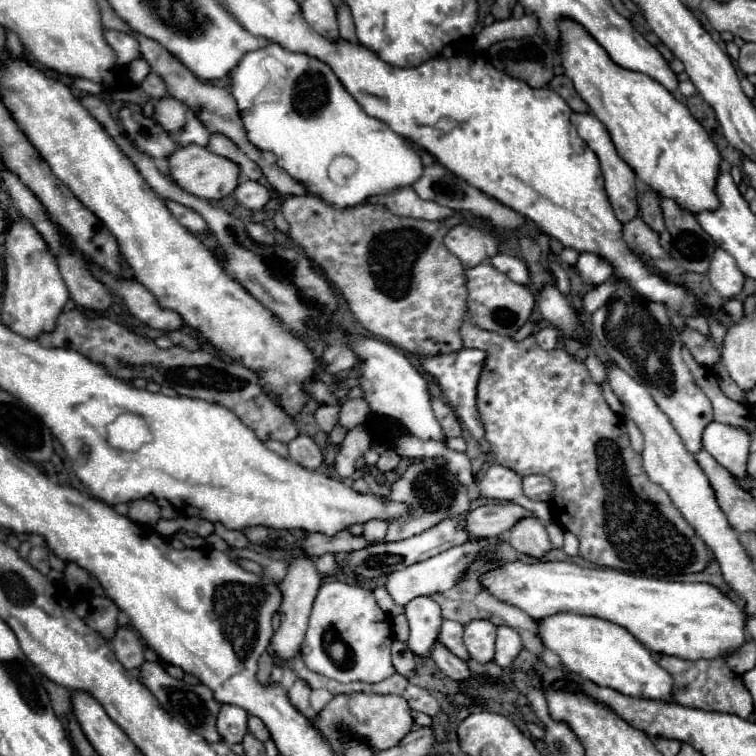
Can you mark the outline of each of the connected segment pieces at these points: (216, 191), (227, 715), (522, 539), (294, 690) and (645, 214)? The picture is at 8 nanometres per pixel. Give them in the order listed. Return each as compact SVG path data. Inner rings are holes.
M185 145L185 147L177 147L169 157L169 177L175 185L179 185L183 191L201 197L201 199L209 199L209 201L217 201L223 199L225 195L233 193L237 181L239 181L239 169L235 169L233 161L227 161L225 157L219 157L215 153L211 153L207 147L199 147L199 145Z
M221 705L217 729L225 741L241 743L243 733L247 733L247 711L237 705Z
M533 515L519 519L507 533L507 539L519 553L525 553L537 559L551 549L551 541L547 537L545 525L541 523L541 519Z
M295 681L293 687L287 691L289 695L289 701L293 707L297 707L297 711L301 711L309 721L313 721L313 707L309 705L309 695L311 695L311 689L307 687L305 681Z
M647 189L641 197L639 197L639 209L641 209L641 219L655 229L657 233L661 233L665 229L665 221L663 221L663 211L661 211L661 201L659 195L651 189Z

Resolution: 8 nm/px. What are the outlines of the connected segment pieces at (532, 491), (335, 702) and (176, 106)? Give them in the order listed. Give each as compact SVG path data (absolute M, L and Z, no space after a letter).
M543 475L523 477L523 493L529 499L549 501L551 499L551 481L547 481L547 477L543 477Z
M341 693L335 695L319 713L315 727L323 735L325 741L333 745L341 745L353 739L367 743L373 751L389 749L397 745L413 727L413 719L409 715L409 705L403 697L397 695L375 695L375 693Z
M161 97L155 101L155 121L169 133L179 131L185 125L187 105L175 97Z

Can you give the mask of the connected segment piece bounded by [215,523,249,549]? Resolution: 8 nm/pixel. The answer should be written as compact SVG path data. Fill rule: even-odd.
M215 523L215 533L229 545L229 547L235 547L235 549L245 549L249 545L247 537L243 531L229 531L229 529L223 529L223 525Z

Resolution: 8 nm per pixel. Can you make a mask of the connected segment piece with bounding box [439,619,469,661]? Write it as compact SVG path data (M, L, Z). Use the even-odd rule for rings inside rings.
M445 619L443 625L441 625L439 639L443 641L443 645L447 645L447 649L451 649L451 653L461 657L463 661L469 659L469 653L467 653L465 643L463 643L463 625L461 623Z

